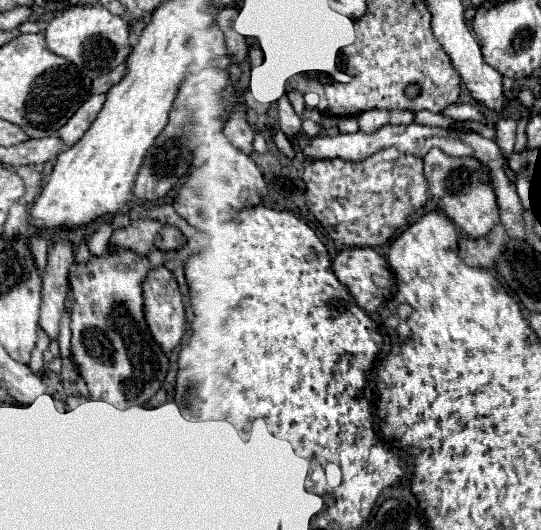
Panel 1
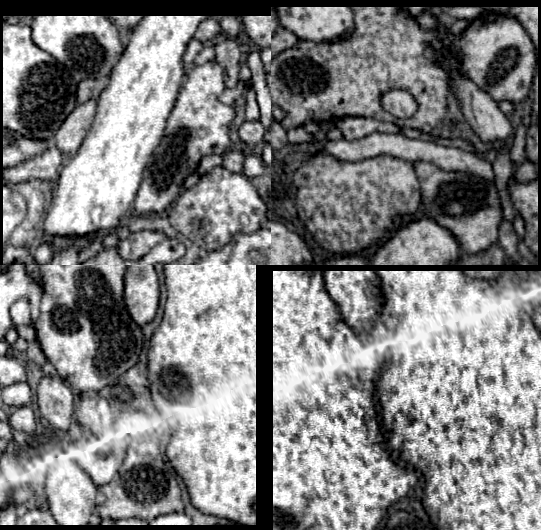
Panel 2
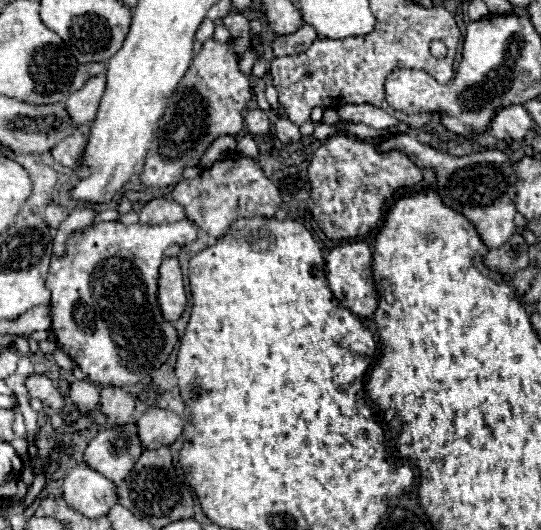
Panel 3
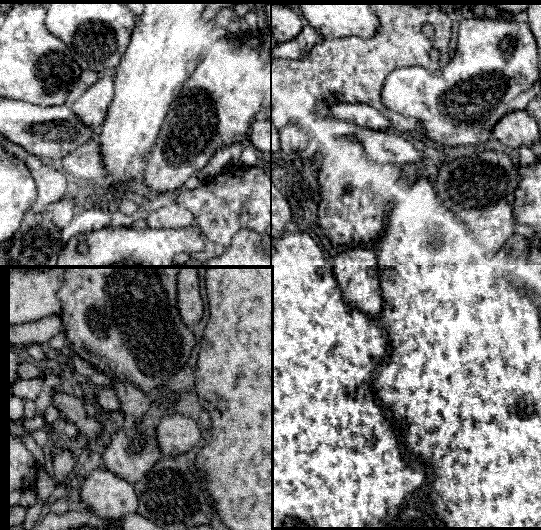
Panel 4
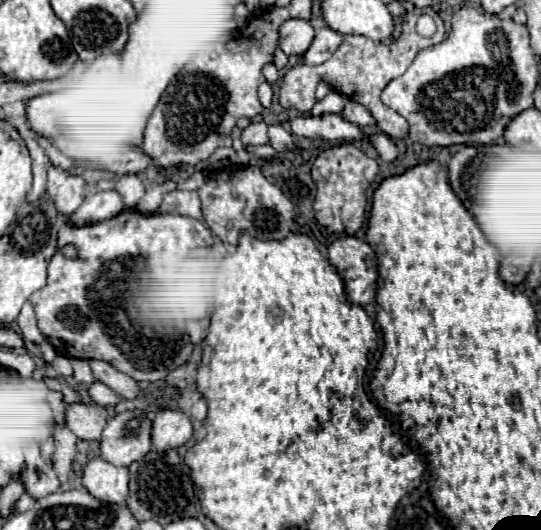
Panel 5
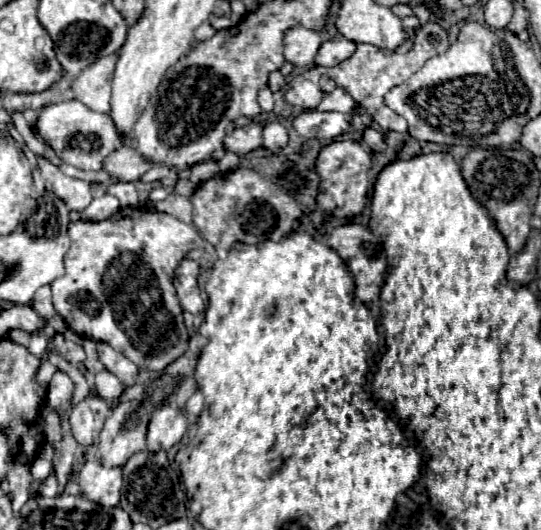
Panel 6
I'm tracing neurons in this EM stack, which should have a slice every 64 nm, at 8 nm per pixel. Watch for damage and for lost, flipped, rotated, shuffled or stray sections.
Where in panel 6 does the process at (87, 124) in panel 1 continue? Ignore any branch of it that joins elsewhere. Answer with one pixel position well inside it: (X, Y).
(93, 87)

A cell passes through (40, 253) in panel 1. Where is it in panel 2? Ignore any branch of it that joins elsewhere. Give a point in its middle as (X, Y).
(43, 255)

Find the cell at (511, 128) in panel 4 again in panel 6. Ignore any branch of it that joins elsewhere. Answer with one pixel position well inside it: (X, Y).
(540, 139)

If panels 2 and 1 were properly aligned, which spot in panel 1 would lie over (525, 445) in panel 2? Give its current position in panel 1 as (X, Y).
(516, 431)

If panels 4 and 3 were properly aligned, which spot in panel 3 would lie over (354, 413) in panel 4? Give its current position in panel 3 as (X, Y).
(346, 413)

